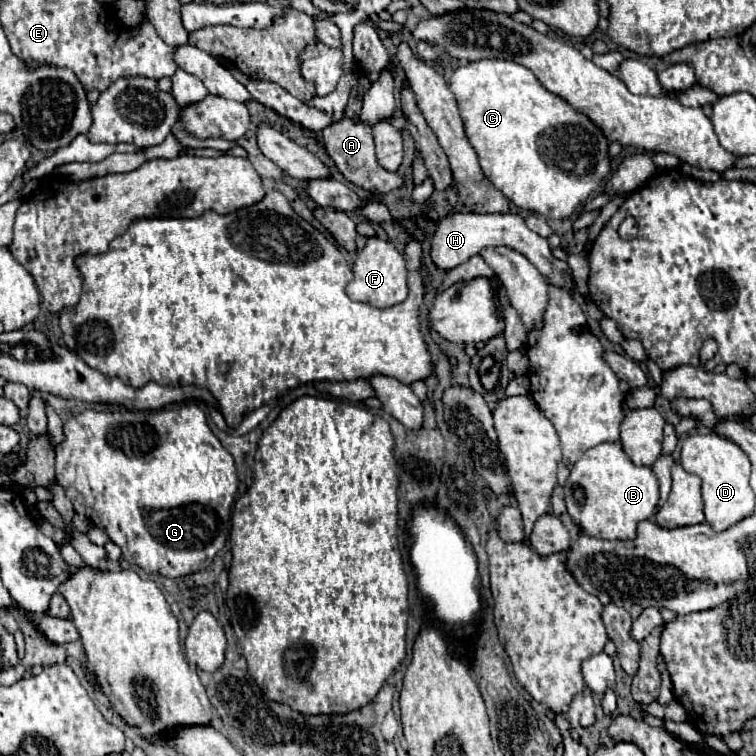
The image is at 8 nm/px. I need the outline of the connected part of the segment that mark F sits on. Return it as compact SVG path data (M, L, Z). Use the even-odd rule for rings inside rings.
M368 238L366 246L358 252L358 258L354 262L354 280L346 286L346 294L352 300L368 302L376 308L388 308L398 302L404 302L408 296L406 288L406 260L396 250L394 244L380 240L380 238Z

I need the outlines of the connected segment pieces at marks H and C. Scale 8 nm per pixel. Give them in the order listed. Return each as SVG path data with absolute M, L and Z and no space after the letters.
M474 212L446 214L444 218L440 218L436 222L434 234L430 238L430 256L438 270L452 270L458 264L466 262L468 258L480 254L480 250L486 246L508 246L508 248L524 254L538 268L538 272L546 278L546 282L552 282L556 286L564 286L564 288L572 288L570 266L562 260L556 260L550 252L546 238L528 230L528 226L524 224L524 220L518 214L478 214Z
M512 60L466 62L452 72L448 86L458 100L466 136L478 154L484 176L518 208L534 210L554 220L568 218L610 172L608 140L602 130L588 116L572 110L562 98L548 92L528 68Z

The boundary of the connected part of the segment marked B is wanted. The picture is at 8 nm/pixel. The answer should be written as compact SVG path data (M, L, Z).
M604 442L586 450L572 466L564 496L568 514L586 534L606 540L632 540L636 536L636 524L654 514L658 478L650 466L636 466L620 442Z

